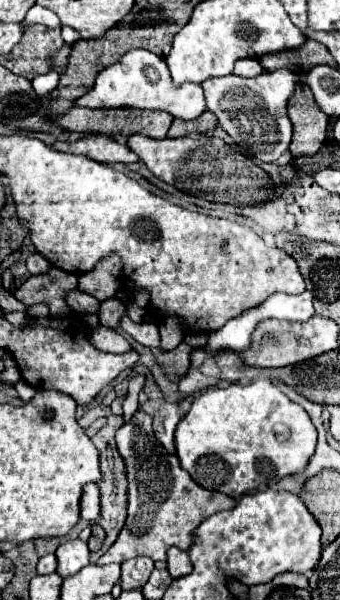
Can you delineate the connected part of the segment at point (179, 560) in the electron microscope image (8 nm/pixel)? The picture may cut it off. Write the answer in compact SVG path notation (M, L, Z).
M178 547L168 549L168 573L174 579L192 573L192 563L190 563L190 557L188 557L186 551L182 551Z

